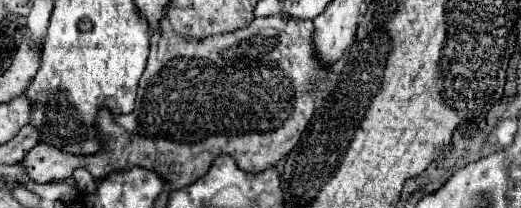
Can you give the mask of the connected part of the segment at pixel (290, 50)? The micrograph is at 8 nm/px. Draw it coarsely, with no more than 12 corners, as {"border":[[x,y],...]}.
{"border":[[312,20],[150,36],[134,112],[94,156],[36,144],[38,184],[140,166],[168,192],[220,154],[264,172],[340,66]]}

